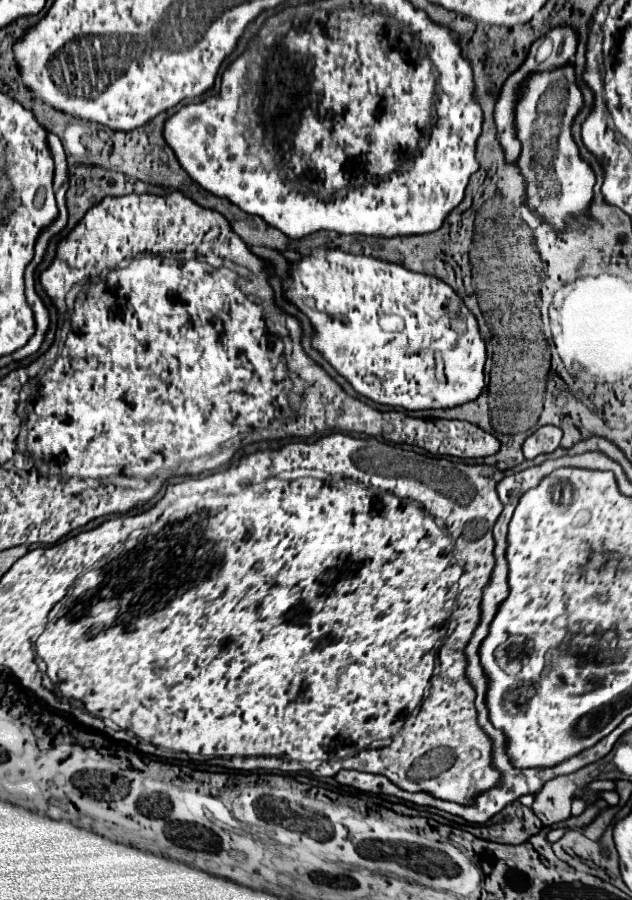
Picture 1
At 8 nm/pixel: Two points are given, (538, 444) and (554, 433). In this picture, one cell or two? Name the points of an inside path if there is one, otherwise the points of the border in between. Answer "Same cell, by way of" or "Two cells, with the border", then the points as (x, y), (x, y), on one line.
Same cell, by way of (542, 438)

